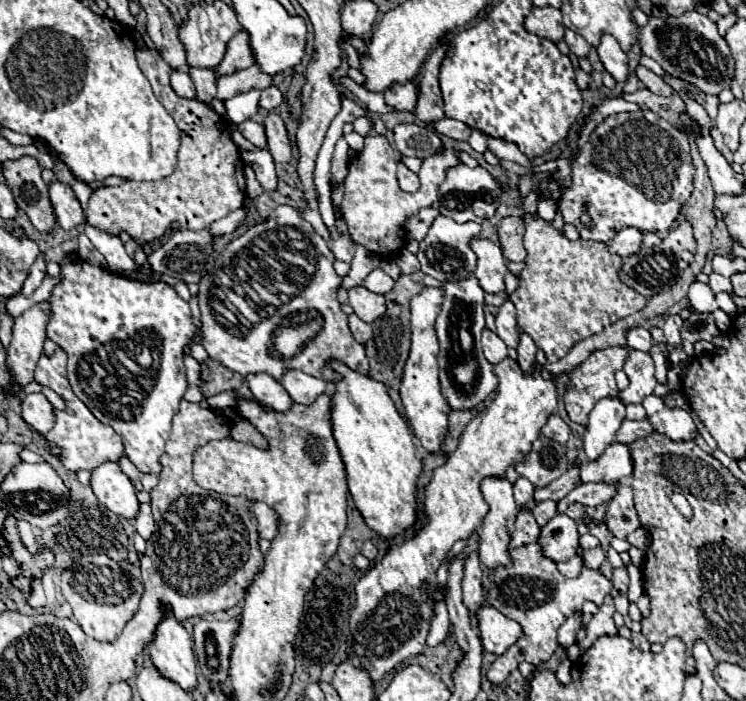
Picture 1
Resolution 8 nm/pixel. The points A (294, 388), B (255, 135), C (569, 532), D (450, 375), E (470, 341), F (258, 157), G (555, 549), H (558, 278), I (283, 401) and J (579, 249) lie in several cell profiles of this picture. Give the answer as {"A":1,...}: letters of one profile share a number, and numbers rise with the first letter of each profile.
{"A":1,"B":2,"C":3,"D":4,"E":4,"F":5,"G":3,"H":6,"I":7,"J":6}

